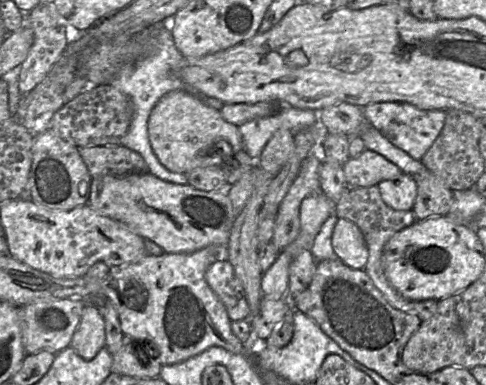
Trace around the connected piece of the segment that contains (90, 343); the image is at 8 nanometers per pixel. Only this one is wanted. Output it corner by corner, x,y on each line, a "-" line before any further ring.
87,302
70,346
80,357
91,360
105,347
105,344
105,322
102,311
96,305

